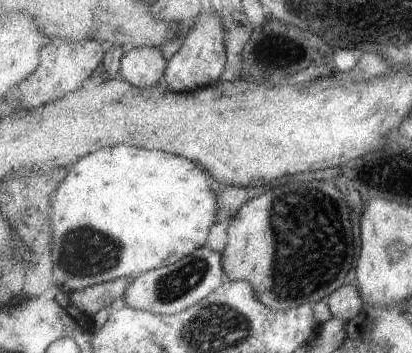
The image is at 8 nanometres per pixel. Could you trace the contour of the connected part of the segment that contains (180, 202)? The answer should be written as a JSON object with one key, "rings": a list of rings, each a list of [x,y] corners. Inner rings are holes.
{"rings":[[[116,145],[115,147],[106,147],[86,155],[69,169],[68,176],[57,188],[51,204],[53,234],[50,251],[56,264],[54,269],[56,284],[63,291],[72,294],[74,291],[79,291],[104,281],[132,275],[138,276],[150,272],[152,269],[174,264],[185,256],[191,255],[196,249],[204,247],[211,228],[217,222],[219,210],[218,192],[212,190],[212,187],[210,188],[213,180],[215,178],[204,167],[200,167],[197,162],[190,159],[186,160],[186,157],[177,154],[166,154],[166,152],[160,151],[152,152],[148,149]]]}

